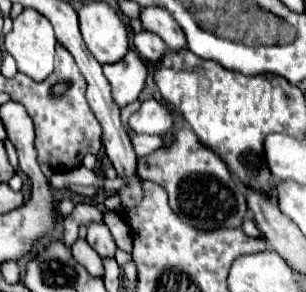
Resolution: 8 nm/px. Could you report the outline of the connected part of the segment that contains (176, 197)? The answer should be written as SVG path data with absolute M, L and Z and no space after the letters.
M184 126L174 134L174 142L168 148L156 150L138 160L138 174L144 180L156 182L168 192L170 208L186 224L196 230L216 230L220 226L240 228L246 216L246 200L242 184L232 178L226 162L210 148L202 146L190 126Z

